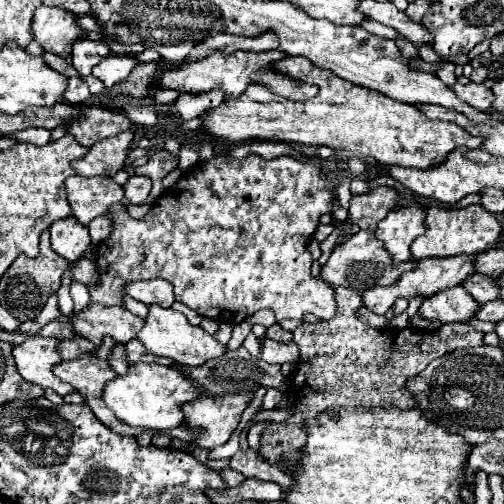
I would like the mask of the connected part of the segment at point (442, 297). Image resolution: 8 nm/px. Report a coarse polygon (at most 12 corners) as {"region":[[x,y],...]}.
{"region":[[458,285],[424,299],[418,315],[444,325],[472,319],[478,307]]}

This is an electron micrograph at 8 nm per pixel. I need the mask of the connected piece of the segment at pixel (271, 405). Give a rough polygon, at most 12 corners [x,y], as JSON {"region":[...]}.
{"region":[[267,389],[259,410],[276,408],[282,392]]}

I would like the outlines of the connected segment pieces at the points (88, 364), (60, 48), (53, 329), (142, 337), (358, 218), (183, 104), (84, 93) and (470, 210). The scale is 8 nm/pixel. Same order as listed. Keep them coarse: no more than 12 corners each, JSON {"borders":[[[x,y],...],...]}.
{"borders":[[[84,353],[52,367],[58,379],[70,383],[104,425],[116,433],[128,429],[100,401],[104,381],[116,377],[104,359]],[[38,7],[32,35],[44,51],[68,57],[80,37],[74,15]],[[61,315],[39,330],[35,337],[73,339],[67,316]],[[148,305],[136,337],[180,365],[224,355],[186,315]],[[388,185],[352,195],[350,221],[374,231],[398,209],[398,191]],[[183,93],[174,104],[180,119],[191,120],[217,107],[224,94]],[[76,75],[68,77],[64,101],[84,105],[88,85]],[[482,205],[426,207],[414,259],[474,255],[496,245],[500,221]]]}

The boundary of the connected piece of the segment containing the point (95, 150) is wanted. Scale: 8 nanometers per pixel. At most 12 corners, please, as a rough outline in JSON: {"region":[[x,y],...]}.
{"region":[[132,131],[94,143],[72,161],[84,177],[124,167]]}

